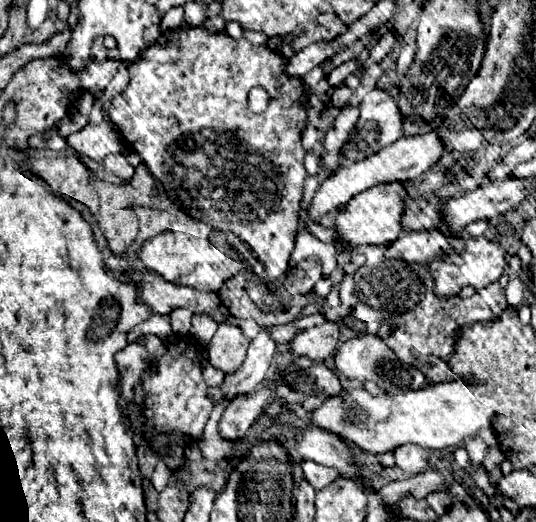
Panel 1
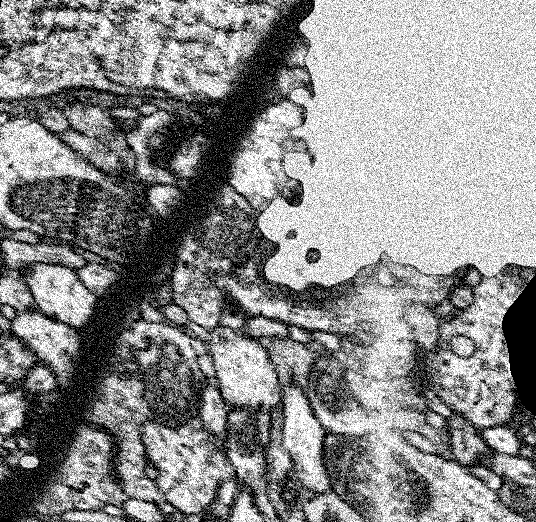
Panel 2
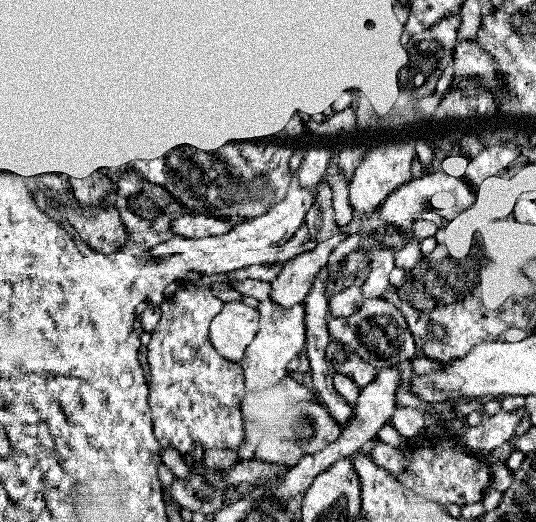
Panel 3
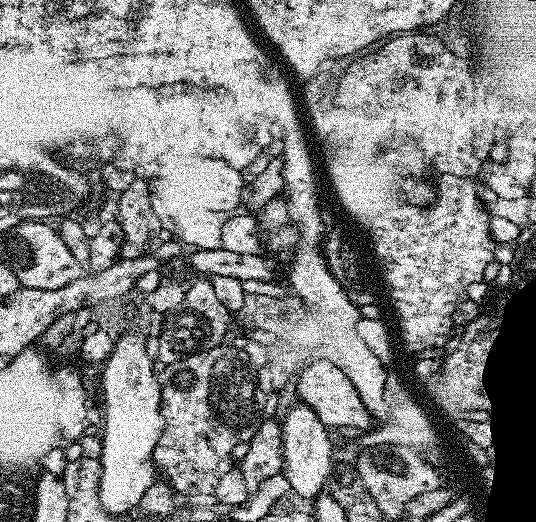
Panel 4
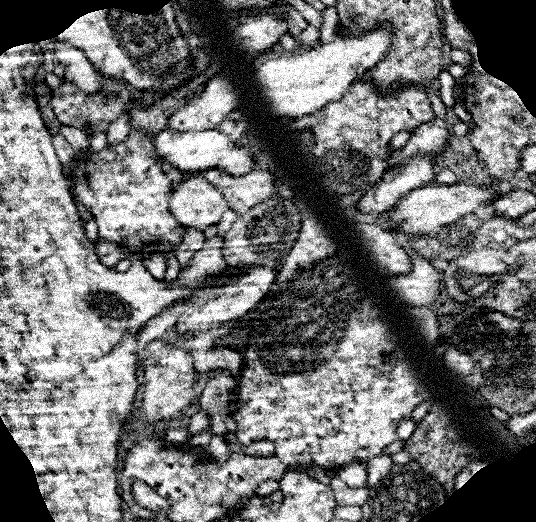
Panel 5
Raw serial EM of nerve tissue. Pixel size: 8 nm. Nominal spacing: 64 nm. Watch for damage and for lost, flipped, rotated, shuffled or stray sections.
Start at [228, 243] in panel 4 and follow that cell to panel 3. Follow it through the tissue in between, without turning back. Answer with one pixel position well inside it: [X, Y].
[290, 289]

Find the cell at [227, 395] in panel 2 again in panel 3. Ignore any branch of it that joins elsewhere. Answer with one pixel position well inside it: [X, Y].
[388, 166]

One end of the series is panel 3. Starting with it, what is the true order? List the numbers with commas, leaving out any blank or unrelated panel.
3, 4, 5, 1, 2

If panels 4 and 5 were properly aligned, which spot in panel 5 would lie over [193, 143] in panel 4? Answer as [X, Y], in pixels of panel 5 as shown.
[148, 198]

